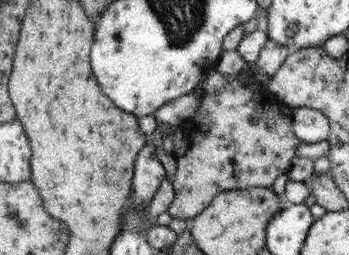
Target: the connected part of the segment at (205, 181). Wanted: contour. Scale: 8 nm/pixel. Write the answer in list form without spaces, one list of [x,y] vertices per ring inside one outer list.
[[[248,72],[232,74],[229,84],[222,91],[203,92],[199,108],[190,117],[192,125],[181,124],[186,134],[193,131],[208,131],[208,139],[202,139],[202,145],[206,145],[204,149],[208,147],[220,149],[220,153],[190,153],[188,149],[185,155],[176,157],[177,170],[173,181],[175,196],[167,210],[172,217],[190,221],[196,215],[201,214],[222,191],[271,187],[282,173],[290,169],[301,141],[293,129],[290,129],[291,113],[288,113],[288,105],[278,103],[274,94],[262,84],[257,88],[249,86],[245,82],[247,74]]]

